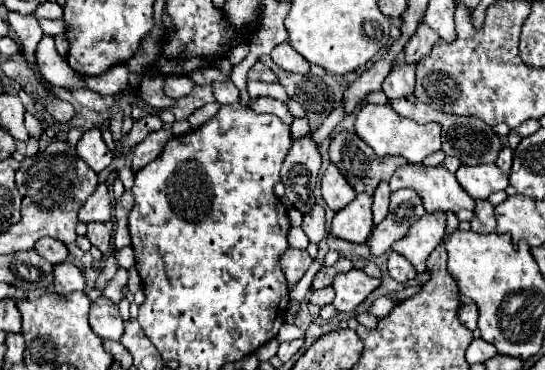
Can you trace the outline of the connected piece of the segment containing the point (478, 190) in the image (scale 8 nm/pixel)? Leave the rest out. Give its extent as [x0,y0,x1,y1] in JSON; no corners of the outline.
[456,164,508,200]

